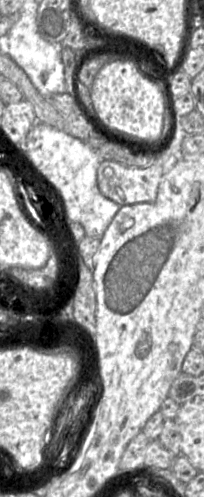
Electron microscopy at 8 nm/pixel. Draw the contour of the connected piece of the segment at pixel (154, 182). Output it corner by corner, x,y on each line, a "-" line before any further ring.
101,161
97,185
103,196
120,206
153,202
163,177
162,166
129,167
114,161

